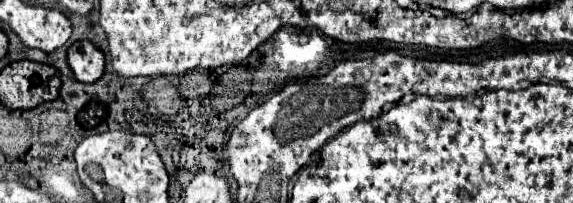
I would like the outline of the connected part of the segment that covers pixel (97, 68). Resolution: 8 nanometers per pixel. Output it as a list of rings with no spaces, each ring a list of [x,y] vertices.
[[[76,41],[68,47],[68,65],[82,83],[94,83],[104,73],[104,55],[90,41]]]

